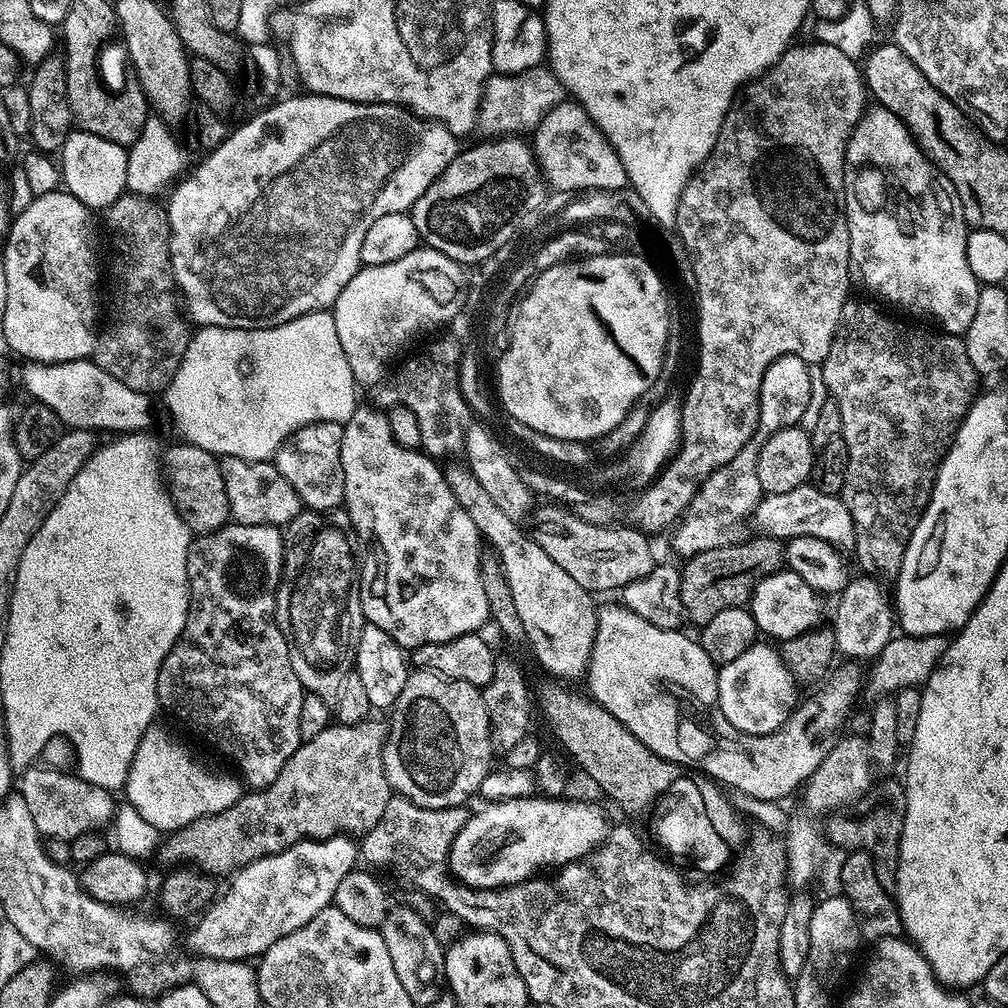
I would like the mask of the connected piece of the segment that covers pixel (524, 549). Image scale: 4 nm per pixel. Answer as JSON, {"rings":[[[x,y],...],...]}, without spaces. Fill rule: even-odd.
{"rings":[[[467,463],[452,464],[449,468],[445,467],[443,473],[446,478],[446,486],[450,486],[450,494],[454,494],[454,498],[458,498],[458,506],[462,506],[462,510],[466,510],[466,514],[470,514],[470,519],[474,521],[474,526],[478,526],[481,537],[487,543],[489,540],[493,544],[489,545],[501,560],[506,580],[510,582],[510,592],[514,594],[514,607],[518,610],[518,618],[522,618],[524,640],[527,643],[532,643],[532,652],[536,655],[537,660],[554,675],[551,677],[583,677],[596,637],[598,604],[592,601],[595,600],[593,593],[578,586],[578,582],[574,582],[574,578],[570,578],[570,574],[566,574],[566,570],[562,570],[562,566],[558,566],[558,562],[554,562],[554,558],[550,558],[550,554],[546,554],[546,550],[542,550],[542,546],[538,546],[538,542],[534,542],[525,529],[523,532],[516,525],[519,523],[513,517],[505,514],[502,506],[498,506],[494,502],[494,498],[490,498],[490,494],[483,488],[482,482],[478,482],[478,478],[474,478],[472,469],[468,467]]]}

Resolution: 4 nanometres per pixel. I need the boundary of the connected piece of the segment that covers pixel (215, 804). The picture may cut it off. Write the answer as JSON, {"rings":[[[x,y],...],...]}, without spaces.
{"rings":[[[153,726],[146,730],[146,734],[142,734],[138,750],[130,762],[126,800],[134,806],[134,810],[138,810],[138,814],[142,814],[142,818],[146,818],[146,822],[150,822],[150,826],[157,828],[162,834],[171,834],[198,818],[218,814],[234,806],[234,802],[238,802],[241,798],[242,784],[235,775],[232,776],[227,776],[224,772],[211,772],[206,765],[199,764],[192,757],[191,750],[182,741],[175,740],[166,729]]]}

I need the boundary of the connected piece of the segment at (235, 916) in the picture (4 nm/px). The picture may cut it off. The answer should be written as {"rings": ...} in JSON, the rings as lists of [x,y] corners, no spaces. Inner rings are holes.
{"rings":[[[343,834],[338,836],[332,836],[326,840],[302,840],[296,843],[292,847],[288,847],[284,851],[280,851],[278,854],[267,856],[266,858],[255,860],[255,862],[246,865],[246,867],[239,870],[231,877],[231,884],[225,894],[225,896],[219,895],[213,902],[206,908],[203,914],[199,917],[200,922],[197,924],[192,934],[192,946],[201,957],[207,959],[220,959],[220,960],[239,960],[247,961],[262,956],[265,950],[278,940],[278,938],[284,938],[287,934],[293,933],[294,930],[300,929],[314,918],[315,914],[318,914],[322,909],[329,907],[336,897],[337,888],[340,882],[345,878],[346,874],[352,872],[355,869],[356,860],[359,859],[359,849],[357,843],[349,836]]]}

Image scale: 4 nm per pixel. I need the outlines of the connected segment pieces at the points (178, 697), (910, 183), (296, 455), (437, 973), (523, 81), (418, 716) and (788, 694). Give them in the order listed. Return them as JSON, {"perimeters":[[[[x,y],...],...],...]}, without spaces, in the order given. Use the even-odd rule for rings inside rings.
{"perimeters":[[[[229,522],[223,528],[197,535],[188,545],[188,617],[170,654],[166,654],[158,670],[156,683],[157,705],[163,711],[165,708],[166,711],[173,712],[178,719],[185,720],[206,743],[213,744],[222,755],[229,756],[236,763],[235,771],[242,777],[243,783],[252,790],[270,786],[274,778],[278,778],[282,766],[286,766],[294,750],[298,750],[302,743],[298,734],[298,713],[302,711],[302,698],[306,693],[300,685],[298,674],[294,674],[294,666],[288,653],[288,639],[276,624],[276,591],[280,589],[280,577],[283,574],[284,536],[277,525]]],[[[879,106],[869,107],[856,124],[852,139],[848,141],[847,159],[860,160],[860,169],[850,176],[851,191],[852,188],[856,191],[854,204],[860,209],[848,213],[850,254],[858,276],[860,272],[865,286],[885,296],[890,303],[933,316],[943,331],[953,334],[967,332],[978,310],[982,285],[970,270],[966,254],[970,229],[964,221],[964,207],[956,189],[938,174],[902,121],[890,110]]],[[[318,422],[302,426],[290,434],[276,451],[276,468],[294,486],[301,505],[305,509],[331,512],[344,502],[344,475],[342,474],[342,434],[344,426],[334,422]]],[[[409,906],[393,907],[378,931],[386,942],[386,950],[390,950],[394,974],[398,974],[398,982],[402,982],[402,990],[406,990],[413,1005],[434,1003],[440,996],[440,987],[443,989],[446,984],[444,958],[441,945],[426,938],[426,920]]],[[[547,66],[531,68],[513,76],[493,74],[484,83],[484,93],[480,98],[478,128],[481,128],[485,132],[483,135],[488,138],[531,133],[540,125],[544,115],[565,99],[565,96],[562,82]]],[[[416,670],[409,675],[406,686],[402,686],[402,694],[398,694],[392,703],[390,715],[392,724],[390,720],[384,742],[384,773],[393,793],[405,796],[423,808],[467,805],[467,800],[479,793],[482,782],[494,768],[494,749],[483,691],[470,682]]],[[[771,643],[768,644],[753,644],[746,654],[738,654],[734,662],[723,665],[718,672],[718,698],[722,714],[726,714],[728,721],[738,730],[755,736],[779,730],[798,707],[797,681],[788,672],[779,651]]]]}

